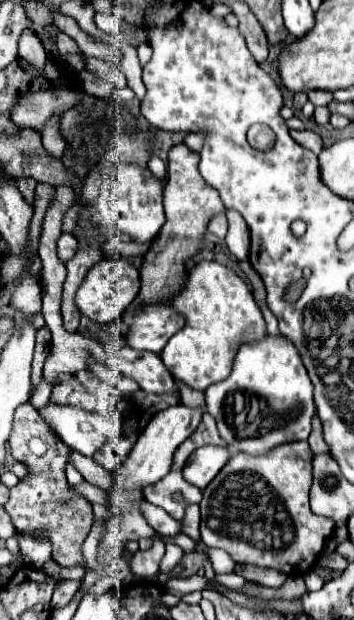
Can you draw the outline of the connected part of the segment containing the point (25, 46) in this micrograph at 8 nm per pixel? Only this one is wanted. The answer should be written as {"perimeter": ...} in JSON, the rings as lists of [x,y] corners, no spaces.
{"perimeter":[[[24,29],[22,37],[20,37],[20,53],[18,53],[18,57],[26,59],[36,75],[44,73],[48,57],[44,53],[44,47],[42,47],[40,39],[30,29]]]}

